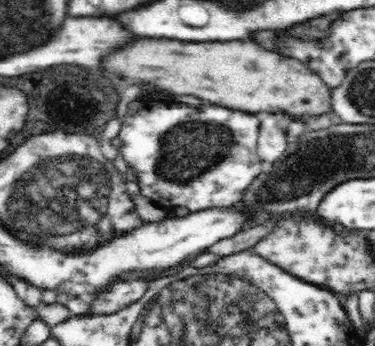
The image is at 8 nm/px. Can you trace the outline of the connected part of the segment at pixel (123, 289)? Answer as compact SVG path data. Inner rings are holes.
M144 280L115 281L111 283L106 291L99 293L91 304L93 315L105 315L117 312L128 304L136 303L148 287Z

